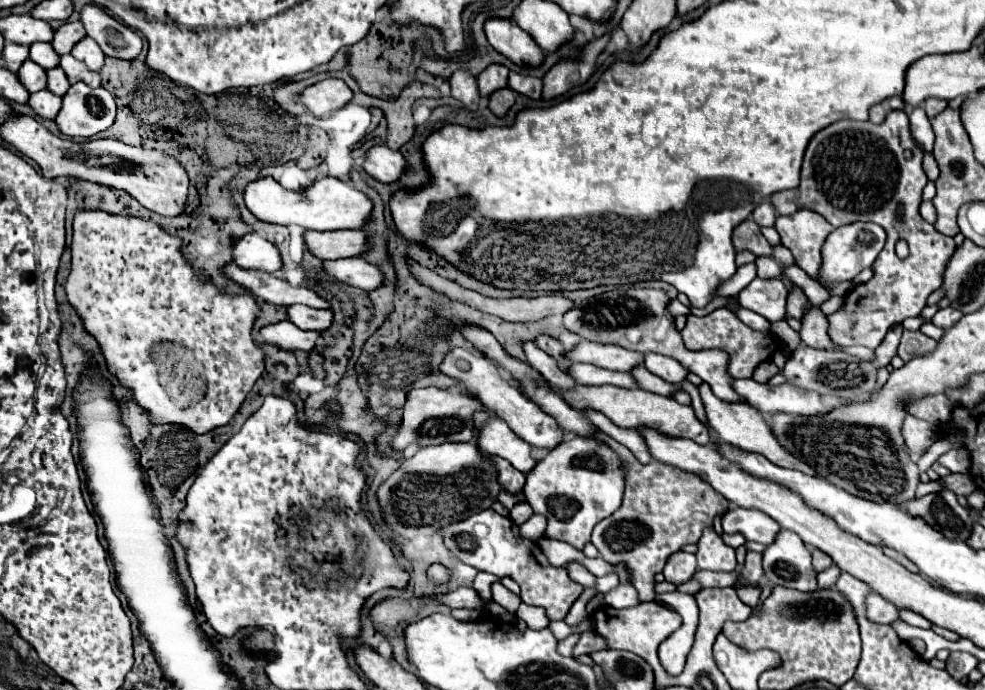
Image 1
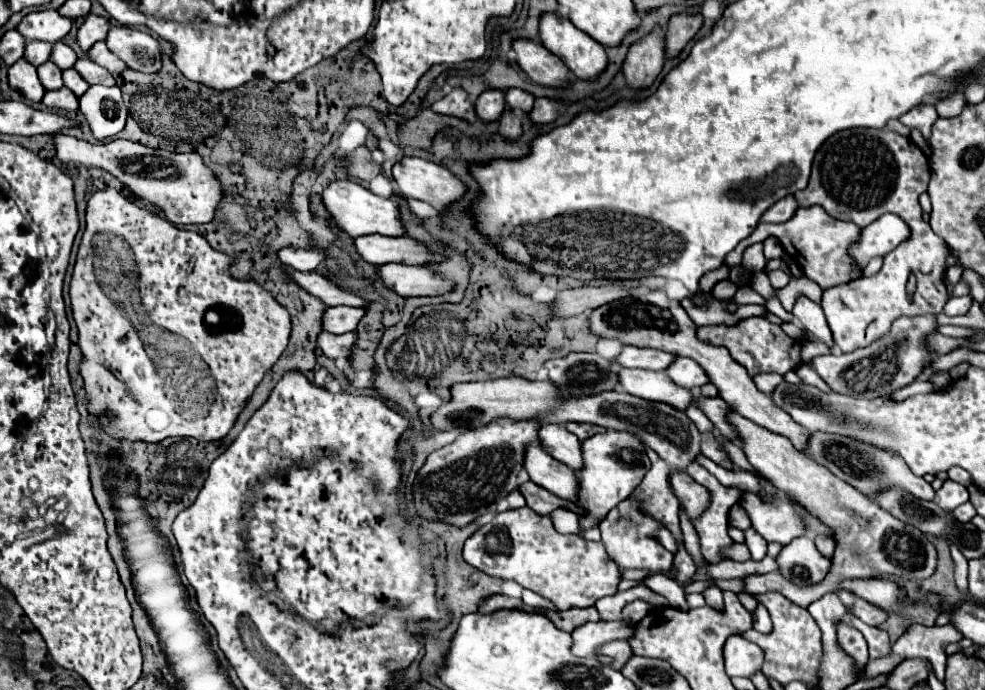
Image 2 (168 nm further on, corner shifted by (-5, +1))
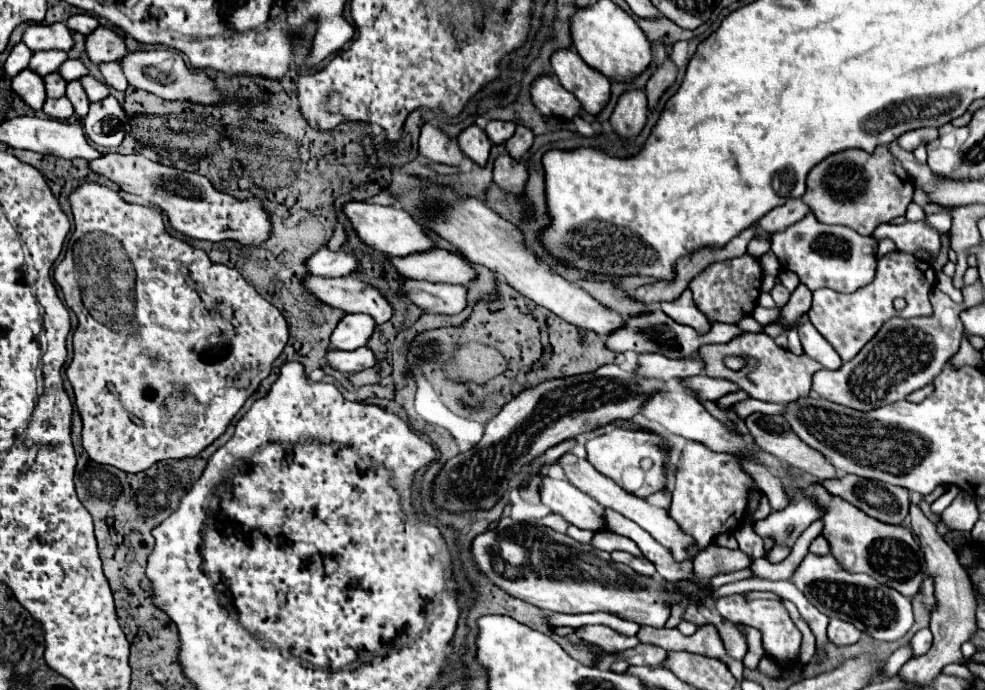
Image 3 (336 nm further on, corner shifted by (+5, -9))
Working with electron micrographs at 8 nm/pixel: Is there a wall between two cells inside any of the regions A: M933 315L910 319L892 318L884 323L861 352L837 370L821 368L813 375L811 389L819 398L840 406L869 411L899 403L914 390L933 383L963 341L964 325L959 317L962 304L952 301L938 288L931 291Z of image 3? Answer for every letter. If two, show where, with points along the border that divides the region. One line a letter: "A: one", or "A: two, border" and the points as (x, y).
A: one

